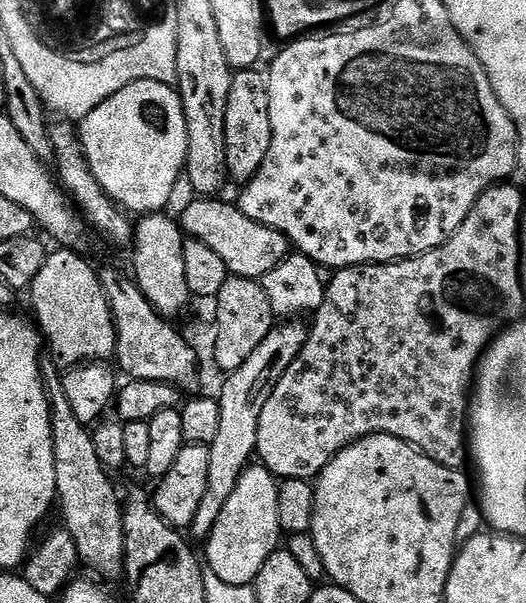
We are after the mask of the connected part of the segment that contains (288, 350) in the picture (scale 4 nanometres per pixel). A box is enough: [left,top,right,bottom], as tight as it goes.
[189,322,308,542]

